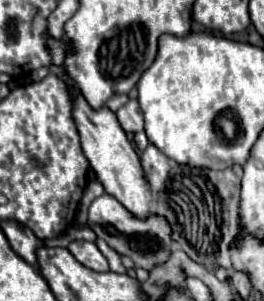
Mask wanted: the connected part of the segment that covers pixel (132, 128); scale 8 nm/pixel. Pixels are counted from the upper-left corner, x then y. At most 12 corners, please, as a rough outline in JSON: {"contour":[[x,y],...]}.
{"contour":[[138,100],[116,112],[124,132],[140,132],[144,126]]}

